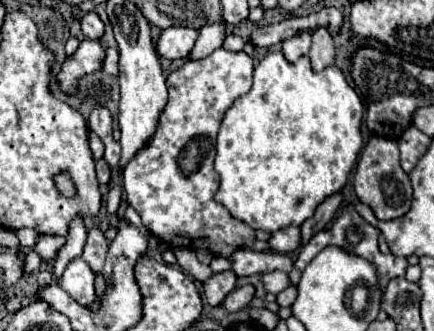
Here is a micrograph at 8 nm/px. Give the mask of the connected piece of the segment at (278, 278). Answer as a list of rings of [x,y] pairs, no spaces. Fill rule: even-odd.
[[[276,270],[263,275],[263,285],[269,293],[281,293],[285,287],[289,287],[289,276],[285,272]]]

